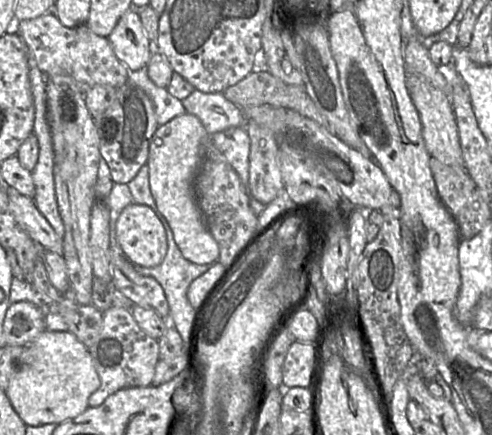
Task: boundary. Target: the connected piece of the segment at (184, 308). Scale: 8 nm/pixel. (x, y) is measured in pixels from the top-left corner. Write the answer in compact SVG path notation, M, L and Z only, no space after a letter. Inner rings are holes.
M155 213L155 214L163 224L166 231L167 235L166 255L163 261L155 267L142 267L139 265L135 265L135 268L140 274L144 276L153 277L160 283L165 293L169 306L169 322L173 324L173 326L177 329L177 331L181 335L184 343L184 348L186 346L188 348L192 348L195 339L191 336L191 331L195 322L197 310L194 309L190 304L187 298L187 291L191 282L196 278L198 278L199 276L201 276L203 273L205 273L213 264L198 265L185 259L174 240L173 232L168 221L161 213Z

